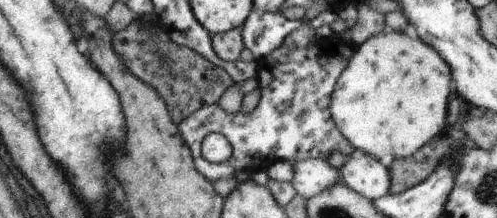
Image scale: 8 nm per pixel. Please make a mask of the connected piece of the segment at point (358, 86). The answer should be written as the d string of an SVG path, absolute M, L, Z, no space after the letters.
M384 30L354 48L354 54L346 69L343 69L330 97L329 109L334 125L353 149L367 153L377 161L386 154L391 154L393 159L411 156L411 153L418 152L431 137L435 137L445 123L450 67L421 39L411 39L399 31Z

